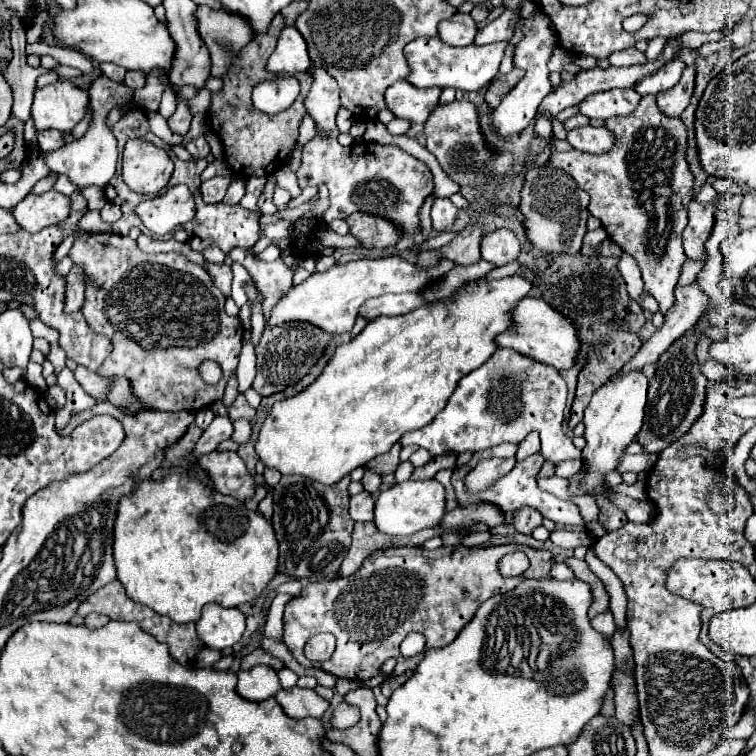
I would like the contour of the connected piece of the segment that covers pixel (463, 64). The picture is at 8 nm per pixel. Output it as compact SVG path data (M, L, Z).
M419 37L405 47L405 59L409 61L411 75L407 77L409 83L415 87L453 87L457 91L479 91L487 87L493 77L497 77L501 59L509 41L491 43L491 45L467 45L467 47L451 47L443 43L439 37Z

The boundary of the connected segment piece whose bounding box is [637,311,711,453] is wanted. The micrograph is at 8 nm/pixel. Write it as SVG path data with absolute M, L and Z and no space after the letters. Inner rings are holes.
M705 311L703 319L685 335L681 335L671 347L659 357L655 381L649 385L649 397L647 397L647 415L643 421L643 427L637 435L637 441L645 447L649 453L663 451L669 443L679 439L683 433L689 431L691 423L703 413L703 401L707 393L707 377L701 373L701 365L695 357L697 341L703 337L703 329L709 329L709 311Z

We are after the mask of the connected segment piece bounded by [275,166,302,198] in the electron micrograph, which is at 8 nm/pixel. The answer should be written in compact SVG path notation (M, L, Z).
M283 166L275 173L277 185L287 190L292 198L297 198L301 194L301 188L298 184L296 173L288 166Z

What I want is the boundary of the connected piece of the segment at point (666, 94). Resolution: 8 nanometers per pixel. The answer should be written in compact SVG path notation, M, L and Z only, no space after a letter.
M689 65L689 67L685 67L683 77L679 79L679 83L675 87L657 93L657 97L655 97L657 105L667 117L677 119L687 109L691 95L693 95L693 87L695 87L695 75L697 75L695 65Z

